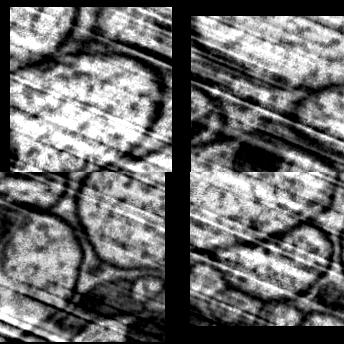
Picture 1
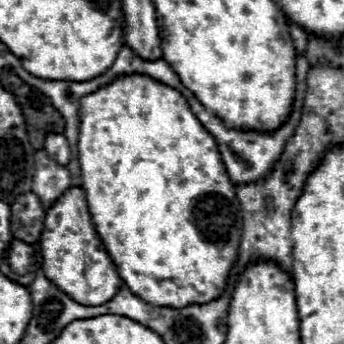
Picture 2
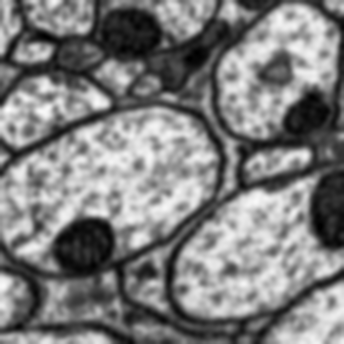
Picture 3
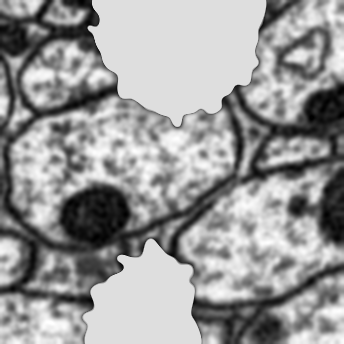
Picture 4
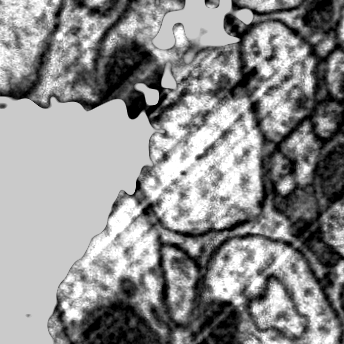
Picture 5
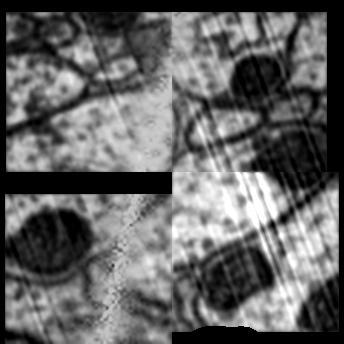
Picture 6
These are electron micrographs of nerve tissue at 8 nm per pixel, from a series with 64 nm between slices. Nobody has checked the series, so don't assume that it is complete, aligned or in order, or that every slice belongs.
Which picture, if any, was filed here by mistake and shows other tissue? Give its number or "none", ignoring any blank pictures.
none

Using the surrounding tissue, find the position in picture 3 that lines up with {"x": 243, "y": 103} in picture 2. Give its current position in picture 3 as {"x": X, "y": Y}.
{"x": 205, "y": 265}

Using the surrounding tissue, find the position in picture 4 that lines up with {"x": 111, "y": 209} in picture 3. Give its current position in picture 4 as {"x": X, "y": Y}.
{"x": 129, "y": 178}

